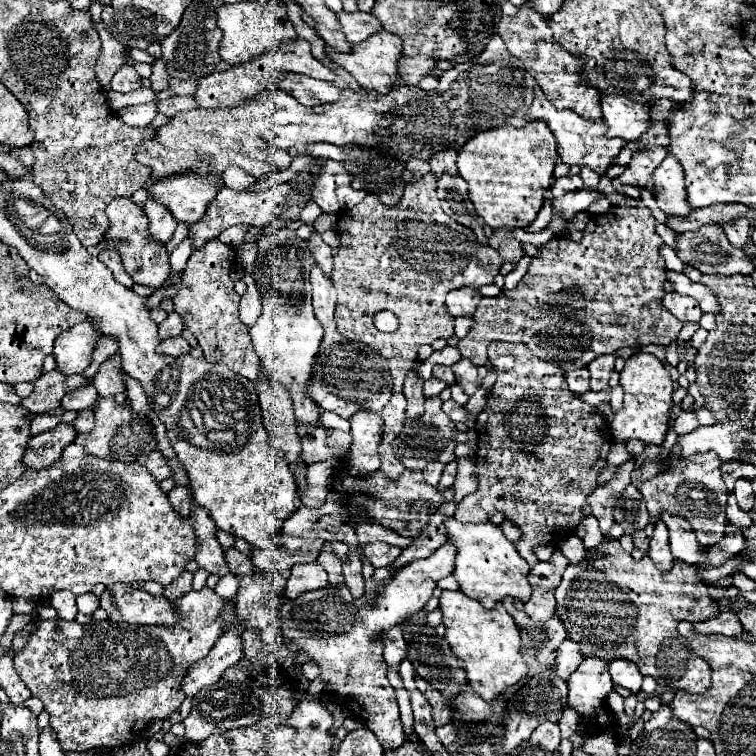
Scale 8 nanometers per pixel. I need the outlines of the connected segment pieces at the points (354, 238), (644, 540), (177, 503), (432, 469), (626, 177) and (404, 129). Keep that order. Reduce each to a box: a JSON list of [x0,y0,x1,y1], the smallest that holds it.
[[331,171,503,479],[631,523,653,553],[167,487,189,517],[423,461,445,485],[613,147,667,193],[135,35,625,179]]

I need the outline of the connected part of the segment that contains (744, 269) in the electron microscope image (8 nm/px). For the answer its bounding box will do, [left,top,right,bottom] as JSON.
[675,225,755,275]

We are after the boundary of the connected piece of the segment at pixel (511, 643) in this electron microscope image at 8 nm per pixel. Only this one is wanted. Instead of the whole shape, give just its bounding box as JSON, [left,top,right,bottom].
[439,591,527,701]

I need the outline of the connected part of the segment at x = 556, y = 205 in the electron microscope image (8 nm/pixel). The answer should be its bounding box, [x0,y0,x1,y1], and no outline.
[553,189,605,219]

